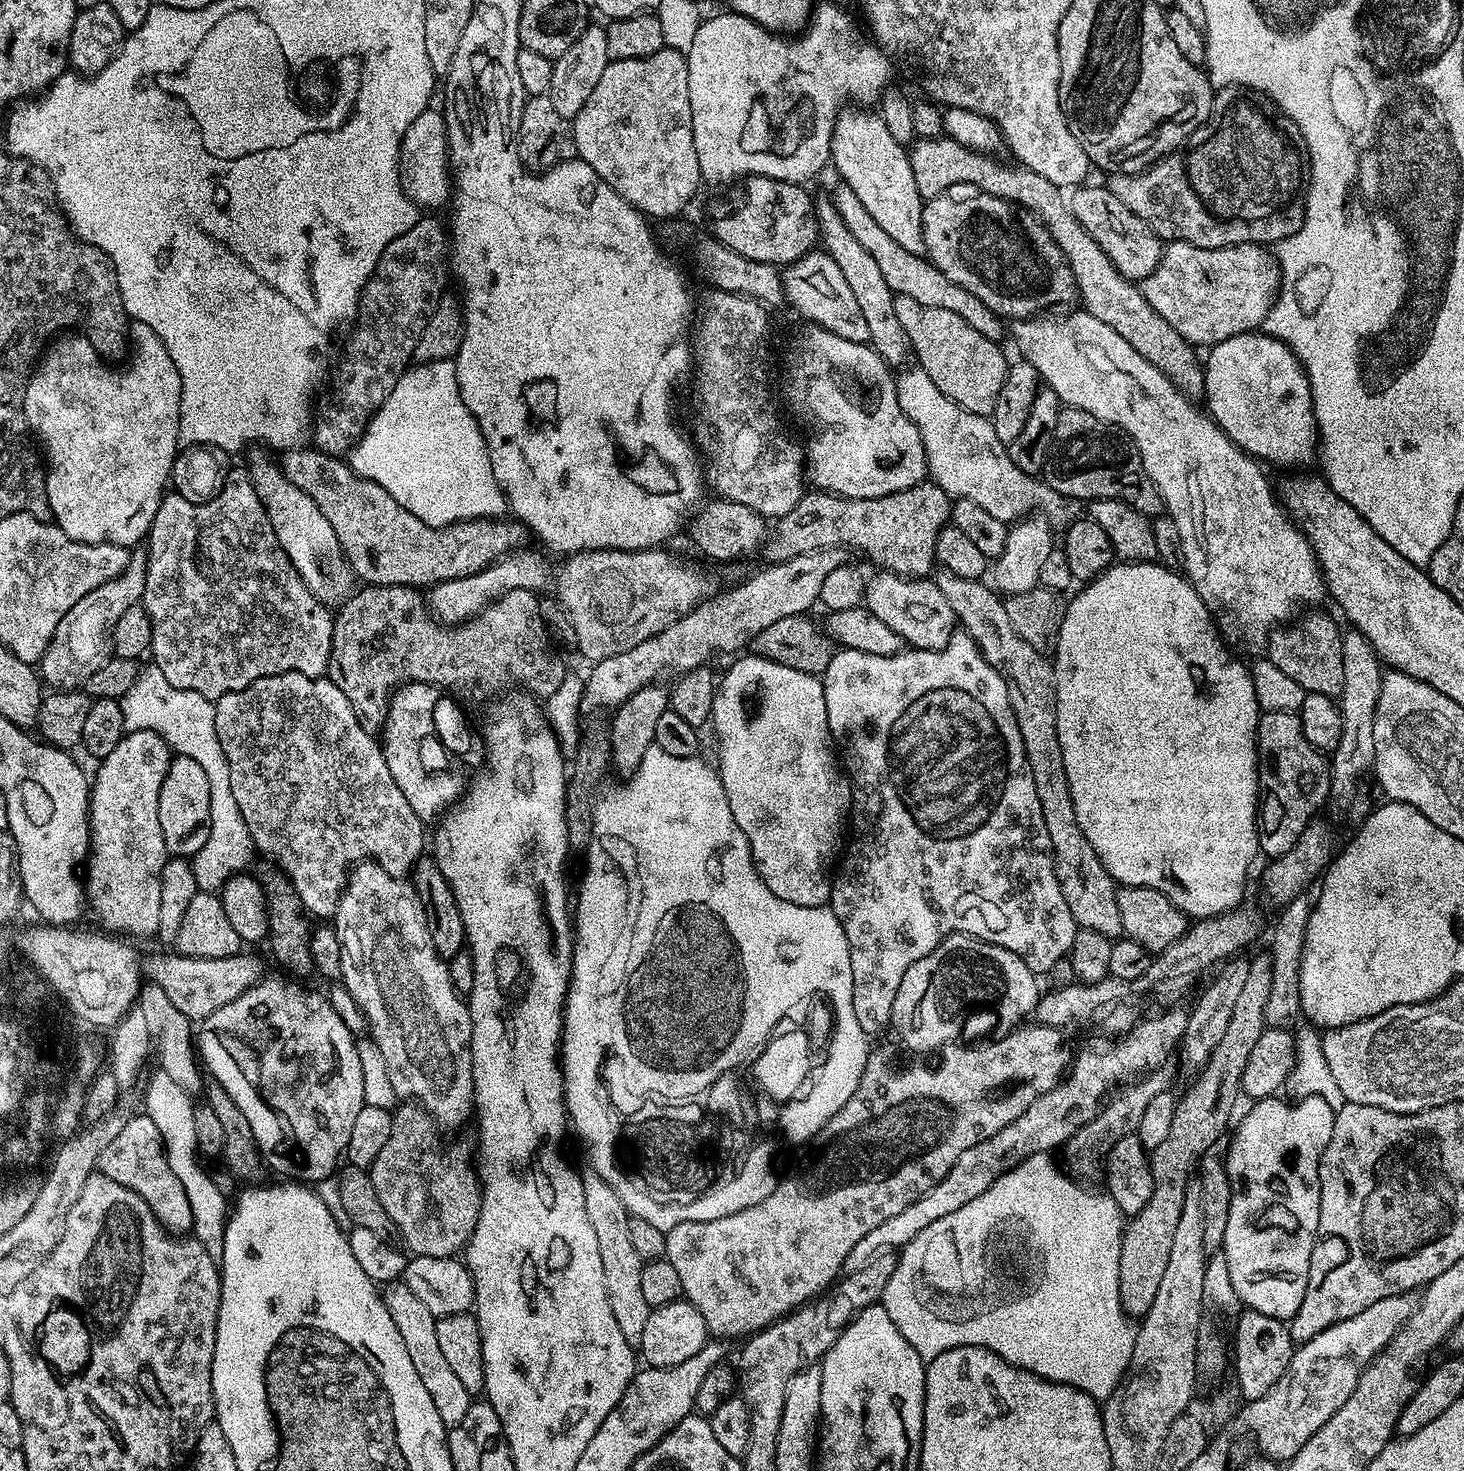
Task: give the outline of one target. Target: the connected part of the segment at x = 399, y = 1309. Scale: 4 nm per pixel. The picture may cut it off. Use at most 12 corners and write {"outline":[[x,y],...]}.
{"outline":[[402,1282],[382,1292],[388,1319],[445,1429],[474,1398],[438,1346],[438,1317]]}

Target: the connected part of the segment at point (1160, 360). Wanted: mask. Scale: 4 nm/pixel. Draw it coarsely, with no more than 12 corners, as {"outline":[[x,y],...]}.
{"outline":[[951,138],[908,152],[925,201],[959,184],[1033,212],[1083,311],[1189,398],[1197,349],[1086,234],[1061,185]]}

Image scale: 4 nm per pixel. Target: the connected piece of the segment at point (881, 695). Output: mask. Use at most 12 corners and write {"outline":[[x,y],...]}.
{"outline":[[976,640],[837,651],[854,1015],[956,932],[1072,951]]}

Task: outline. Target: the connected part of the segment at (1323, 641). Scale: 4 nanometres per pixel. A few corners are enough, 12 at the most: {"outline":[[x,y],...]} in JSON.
{"outline":[[1312,610],[1277,626],[1266,659],[1305,693],[1344,689],[1342,628]]}

